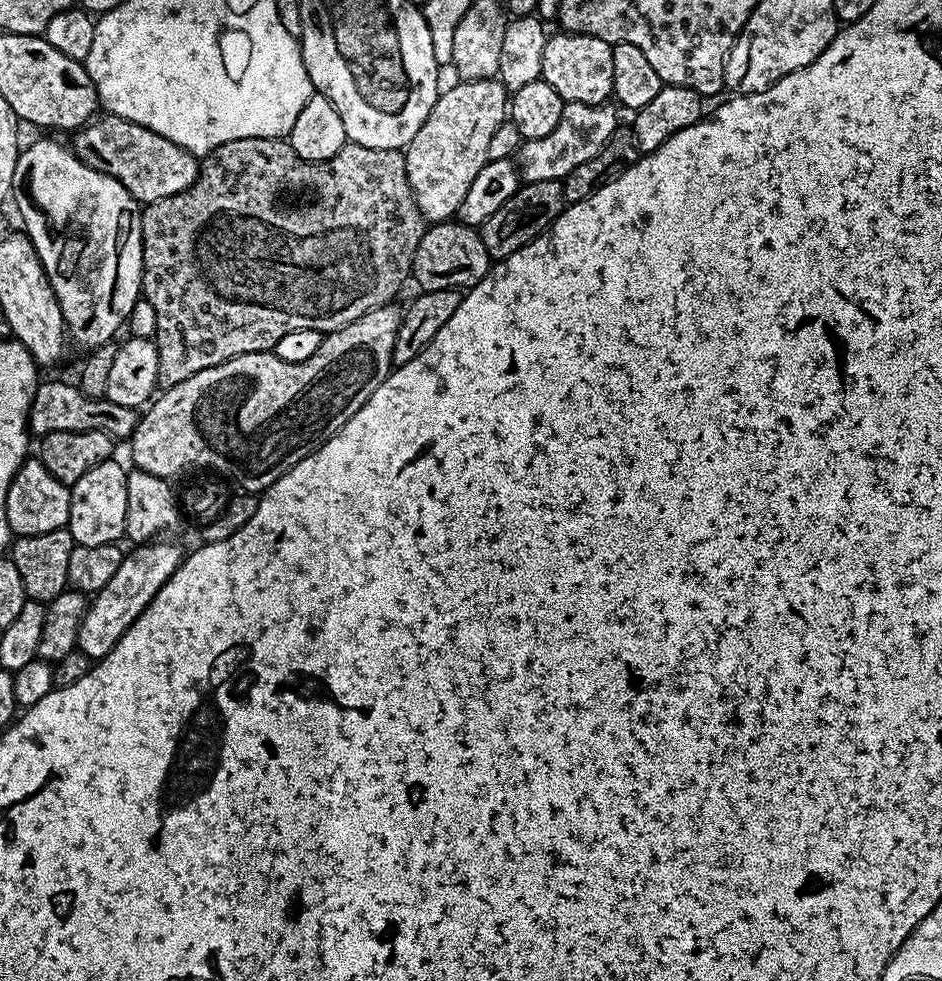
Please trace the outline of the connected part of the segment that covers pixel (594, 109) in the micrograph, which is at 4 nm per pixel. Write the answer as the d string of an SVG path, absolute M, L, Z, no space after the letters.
M608 102L603 104L565 103L560 125L553 132L546 134L546 138L525 140L521 143L518 153L521 177L527 182L563 180L566 174L570 174L570 170L574 170L574 166L582 166L582 162L594 158L594 154L598 154L598 150L606 146L610 134L614 134L618 126L615 111L617 112L617 109Z

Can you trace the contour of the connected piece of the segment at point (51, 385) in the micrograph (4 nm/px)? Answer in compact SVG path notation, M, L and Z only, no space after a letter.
M41 381L36 388L28 415L29 431L38 438L50 433L84 433L86 430L102 430L114 440L129 439L137 426L140 414L137 409L121 406L118 403L90 398L72 383Z

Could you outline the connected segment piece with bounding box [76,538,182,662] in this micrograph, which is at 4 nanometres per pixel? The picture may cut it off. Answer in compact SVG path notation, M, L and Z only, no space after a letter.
M160 538L131 550L133 552L125 555L122 566L118 566L114 578L110 578L110 582L106 582L106 586L102 586L102 590L91 597L88 610L82 618L76 646L92 662L100 661L103 656L110 654L110 650L114 650L114 646L118 646L122 634L126 634L138 614L150 606L154 594L166 586L182 559L179 546L171 544L168 538Z

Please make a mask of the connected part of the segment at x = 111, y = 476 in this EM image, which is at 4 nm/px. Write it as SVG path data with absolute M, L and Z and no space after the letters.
M113 458L86 470L78 482L70 485L70 518L68 532L72 535L73 545L102 546L115 544L125 535L126 526L126 486L128 472Z

